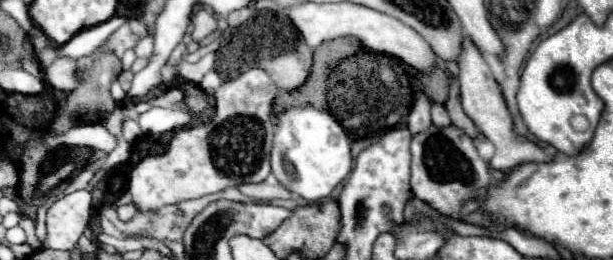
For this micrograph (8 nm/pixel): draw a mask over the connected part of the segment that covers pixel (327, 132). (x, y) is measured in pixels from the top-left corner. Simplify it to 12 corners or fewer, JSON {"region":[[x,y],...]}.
{"region":[[289,107],[275,125],[271,173],[311,203],[353,167],[329,111]]}

